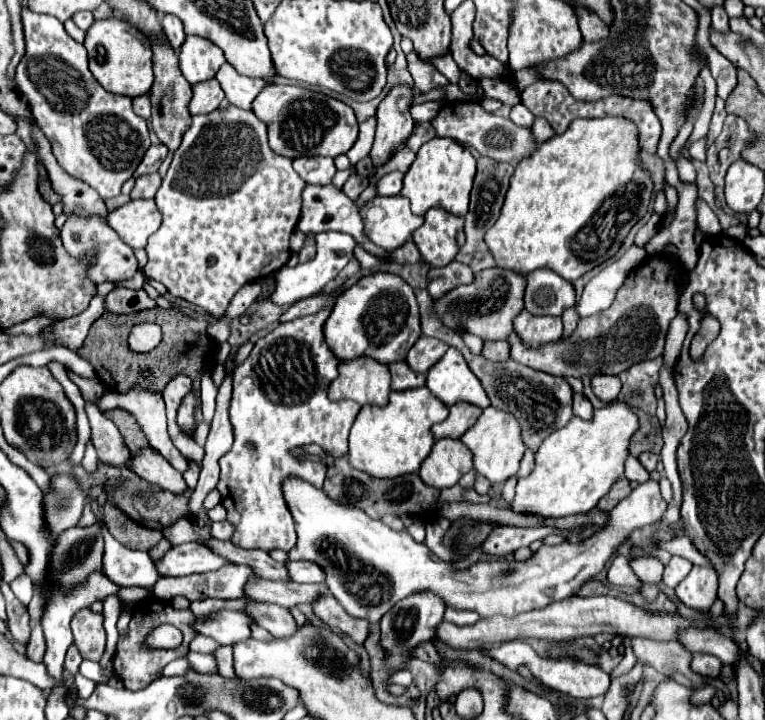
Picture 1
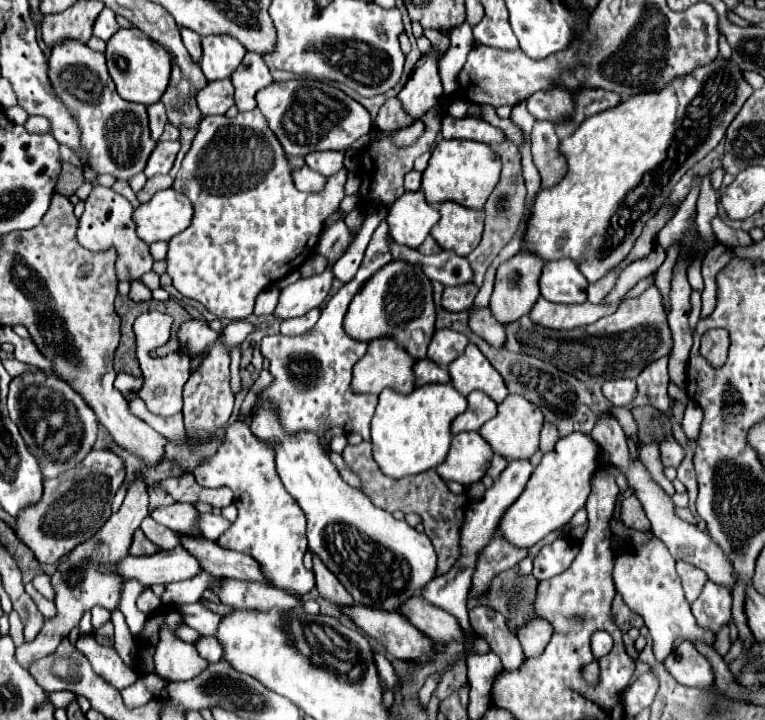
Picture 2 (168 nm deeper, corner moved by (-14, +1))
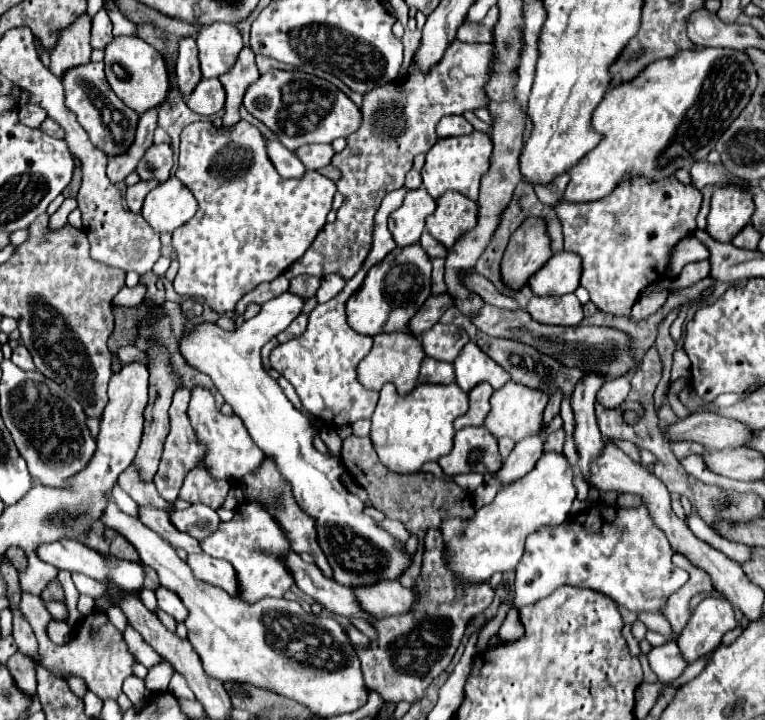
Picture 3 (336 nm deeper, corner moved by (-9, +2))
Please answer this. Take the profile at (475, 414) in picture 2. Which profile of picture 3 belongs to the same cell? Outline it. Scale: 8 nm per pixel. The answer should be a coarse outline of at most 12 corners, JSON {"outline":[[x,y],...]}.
{"outline":[[488,383],[468,393],[470,409],[454,421],[456,429],[482,425],[492,389]]}

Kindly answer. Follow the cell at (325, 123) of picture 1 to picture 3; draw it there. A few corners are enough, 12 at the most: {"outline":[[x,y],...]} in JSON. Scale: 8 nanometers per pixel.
{"outline":[[272,69],[244,107],[290,151],[362,123],[336,85]]}

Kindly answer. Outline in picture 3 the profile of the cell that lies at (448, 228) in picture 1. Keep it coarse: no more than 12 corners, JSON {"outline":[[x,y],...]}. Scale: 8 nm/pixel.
{"outline":[[458,191],[436,199],[426,231],[450,249],[476,225],[478,205]]}

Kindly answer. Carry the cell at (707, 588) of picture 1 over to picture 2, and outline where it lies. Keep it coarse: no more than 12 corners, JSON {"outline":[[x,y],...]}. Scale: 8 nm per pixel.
{"outline":[[709,580],[691,610],[719,632],[731,620],[731,594]]}

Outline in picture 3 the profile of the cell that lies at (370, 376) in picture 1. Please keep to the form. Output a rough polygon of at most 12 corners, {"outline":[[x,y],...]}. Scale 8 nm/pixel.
{"outline":[[380,333],[358,365],[364,387],[418,385],[426,357],[410,333]]}

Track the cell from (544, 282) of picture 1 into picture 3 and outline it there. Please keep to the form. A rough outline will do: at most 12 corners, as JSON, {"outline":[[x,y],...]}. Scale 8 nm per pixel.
{"outline":[[560,251],[528,285],[538,297],[574,293],[582,259]]}

